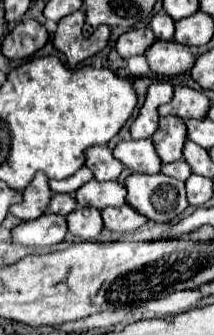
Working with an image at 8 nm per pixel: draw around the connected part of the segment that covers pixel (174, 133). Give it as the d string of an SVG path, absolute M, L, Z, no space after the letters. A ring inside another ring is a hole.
M162 117L158 133L152 137L156 151L164 163L172 163L182 157L186 139L186 123L180 117Z

